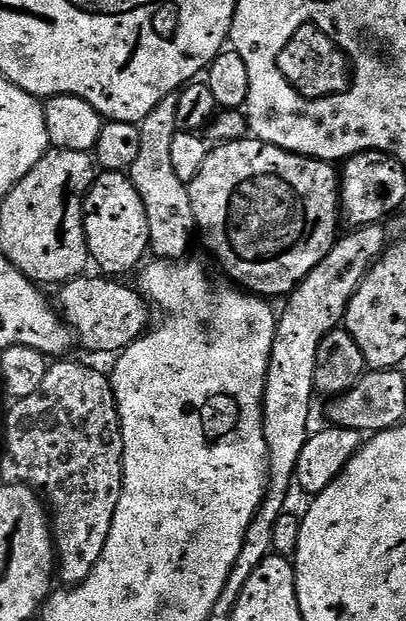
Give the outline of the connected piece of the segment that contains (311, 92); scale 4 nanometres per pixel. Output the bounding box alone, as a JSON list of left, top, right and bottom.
[274,26,352,102]

